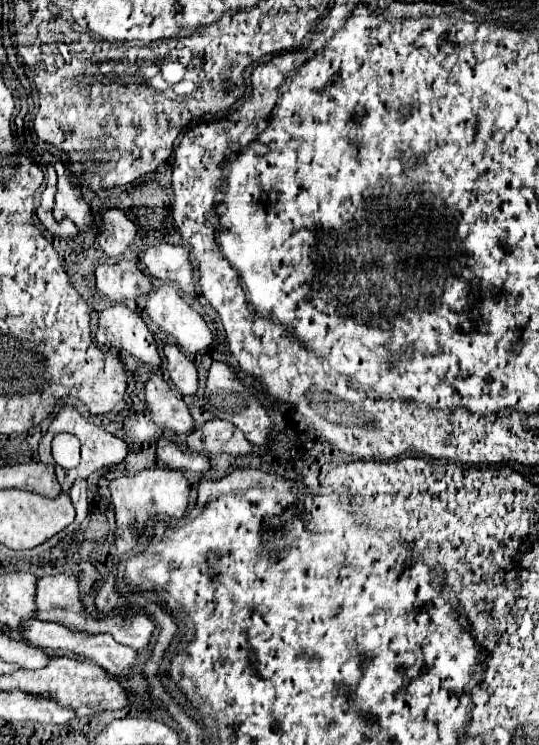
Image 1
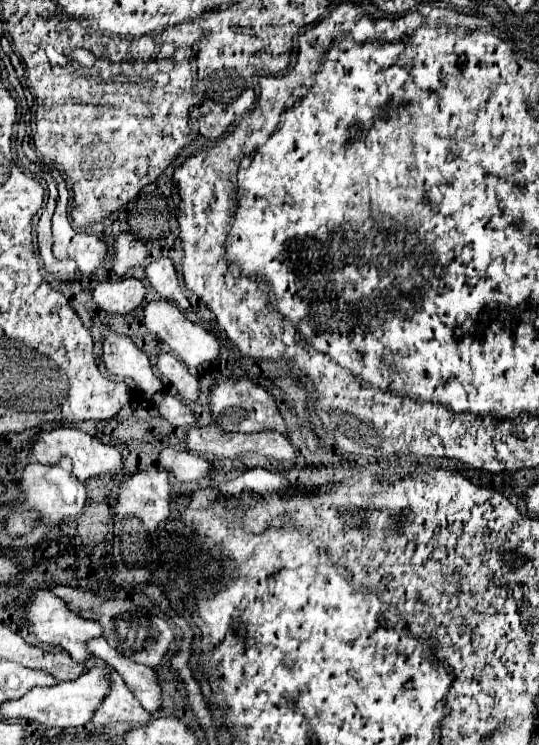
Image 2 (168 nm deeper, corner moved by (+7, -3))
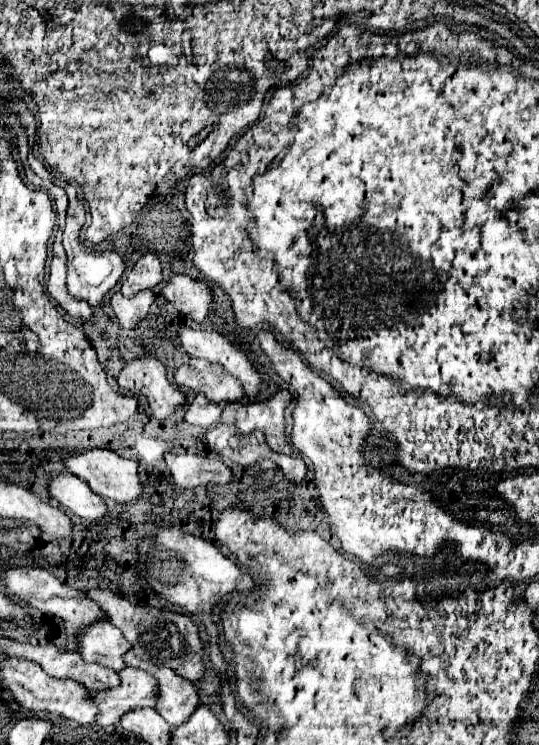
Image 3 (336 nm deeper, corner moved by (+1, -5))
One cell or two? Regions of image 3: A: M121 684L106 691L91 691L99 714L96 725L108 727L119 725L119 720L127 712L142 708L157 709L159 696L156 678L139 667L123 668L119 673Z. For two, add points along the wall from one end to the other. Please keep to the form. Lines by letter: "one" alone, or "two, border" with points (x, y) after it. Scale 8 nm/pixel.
A: one

